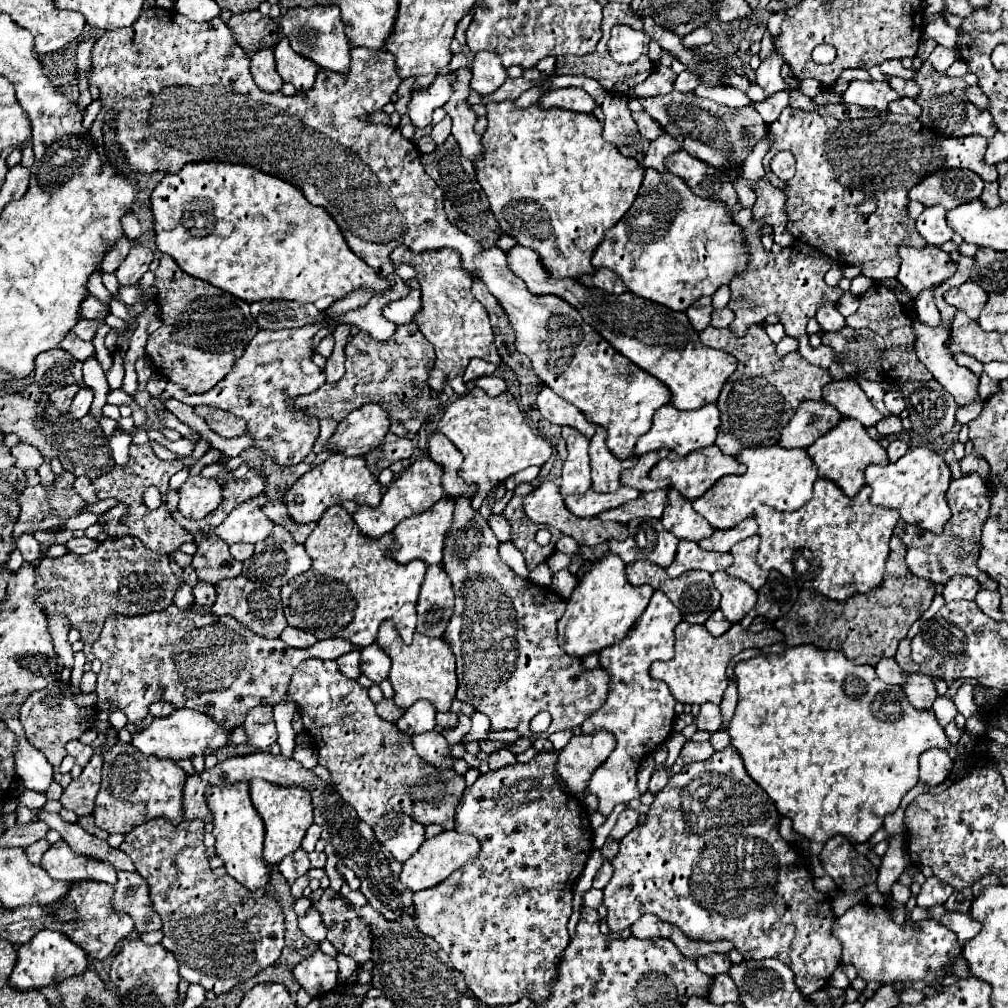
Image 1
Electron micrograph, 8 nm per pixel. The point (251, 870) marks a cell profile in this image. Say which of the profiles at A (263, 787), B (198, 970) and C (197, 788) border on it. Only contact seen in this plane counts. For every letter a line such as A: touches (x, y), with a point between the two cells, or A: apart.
A: touches (263, 825)
B: touches (246, 888)
C: touches (207, 804)

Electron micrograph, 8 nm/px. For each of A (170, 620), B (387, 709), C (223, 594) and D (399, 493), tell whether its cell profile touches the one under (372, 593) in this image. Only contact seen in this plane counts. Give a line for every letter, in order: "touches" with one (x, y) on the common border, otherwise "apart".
A: touches (340, 638)
B: apart
C: touches (282, 607)
D: touches (367, 534)

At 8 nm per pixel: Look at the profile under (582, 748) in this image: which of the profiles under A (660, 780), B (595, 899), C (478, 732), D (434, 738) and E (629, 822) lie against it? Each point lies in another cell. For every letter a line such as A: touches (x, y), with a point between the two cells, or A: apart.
A: apart
B: apart
C: apart
D: apart
E: apart

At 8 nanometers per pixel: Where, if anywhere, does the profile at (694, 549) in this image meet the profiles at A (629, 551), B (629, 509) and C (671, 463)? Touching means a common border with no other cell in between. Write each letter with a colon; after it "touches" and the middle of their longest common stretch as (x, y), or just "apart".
A: touches (674, 556)
B: apart
C: apart

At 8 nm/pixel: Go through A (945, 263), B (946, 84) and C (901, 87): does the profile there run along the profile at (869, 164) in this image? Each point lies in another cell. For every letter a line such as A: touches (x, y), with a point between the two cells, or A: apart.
A: touches (899, 255)
B: touches (949, 136)
C: apart

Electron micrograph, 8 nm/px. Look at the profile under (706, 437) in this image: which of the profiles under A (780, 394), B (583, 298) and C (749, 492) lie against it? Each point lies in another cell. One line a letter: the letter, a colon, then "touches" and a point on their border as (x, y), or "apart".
A: touches (720, 421)
B: touches (691, 409)
C: apart

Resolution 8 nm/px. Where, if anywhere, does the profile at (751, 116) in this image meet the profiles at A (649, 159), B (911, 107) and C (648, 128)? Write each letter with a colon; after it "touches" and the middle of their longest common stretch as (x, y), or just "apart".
A: touches (672, 137)
B: apart
C: touches (654, 119)

